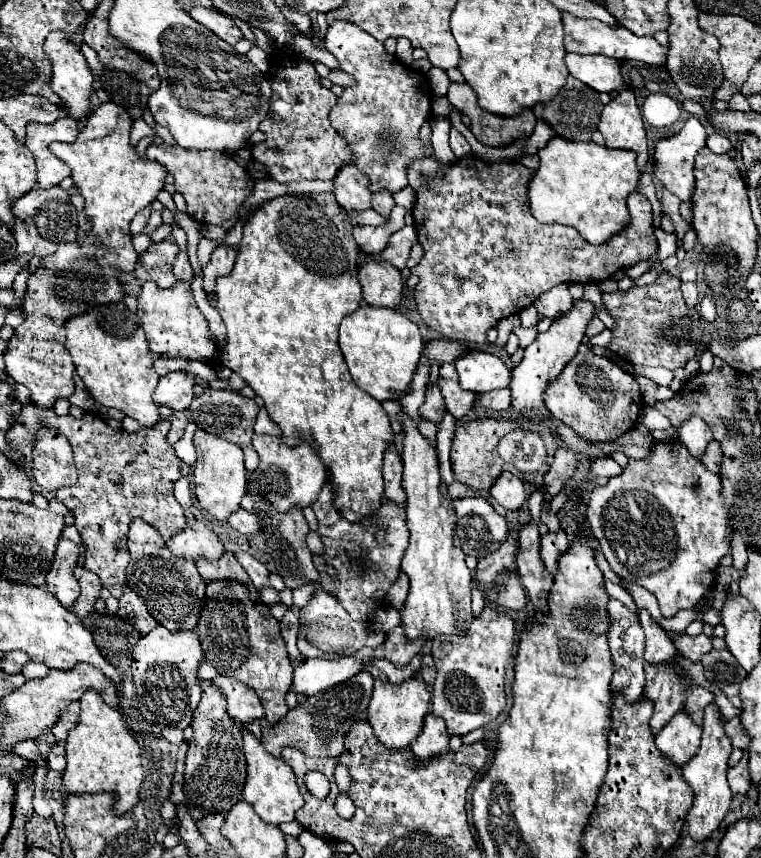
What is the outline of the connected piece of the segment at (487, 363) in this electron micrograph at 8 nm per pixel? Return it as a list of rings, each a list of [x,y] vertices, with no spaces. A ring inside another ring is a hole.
[[[470,350],[456,362],[460,386],[470,392],[488,392],[496,388],[506,388],[510,382],[510,370],[506,364],[488,352]]]

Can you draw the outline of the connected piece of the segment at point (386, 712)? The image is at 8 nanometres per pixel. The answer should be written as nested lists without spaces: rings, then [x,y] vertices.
[[[410,678],[400,686],[392,686],[382,684],[382,682],[374,682],[374,694],[368,706],[368,722],[374,728],[376,738],[388,748],[388,750],[402,750],[408,748],[414,738],[418,738],[418,734],[422,732],[424,726],[424,716],[430,710],[430,692],[424,684],[424,680],[420,678]]]

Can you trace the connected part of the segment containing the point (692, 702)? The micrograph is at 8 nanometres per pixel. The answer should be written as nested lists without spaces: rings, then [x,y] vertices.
[[[690,686],[688,688],[688,696],[684,702],[684,710],[692,716],[694,724],[702,726],[702,716],[704,716],[704,708],[708,704],[714,702],[714,694],[702,686]]]

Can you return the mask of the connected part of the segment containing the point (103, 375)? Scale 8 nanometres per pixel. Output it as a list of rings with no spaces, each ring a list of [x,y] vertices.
[[[110,304],[100,306],[100,312],[94,310],[68,320],[64,324],[68,334],[66,348],[72,356],[78,376],[82,378],[88,392],[98,404],[118,408],[126,416],[134,418],[142,428],[148,428],[160,420],[158,404],[152,398],[158,384],[158,374],[152,368],[150,350],[140,320],[134,316],[134,328],[124,332],[120,330],[120,326],[124,326],[128,316],[134,314],[128,312],[124,304]]]

